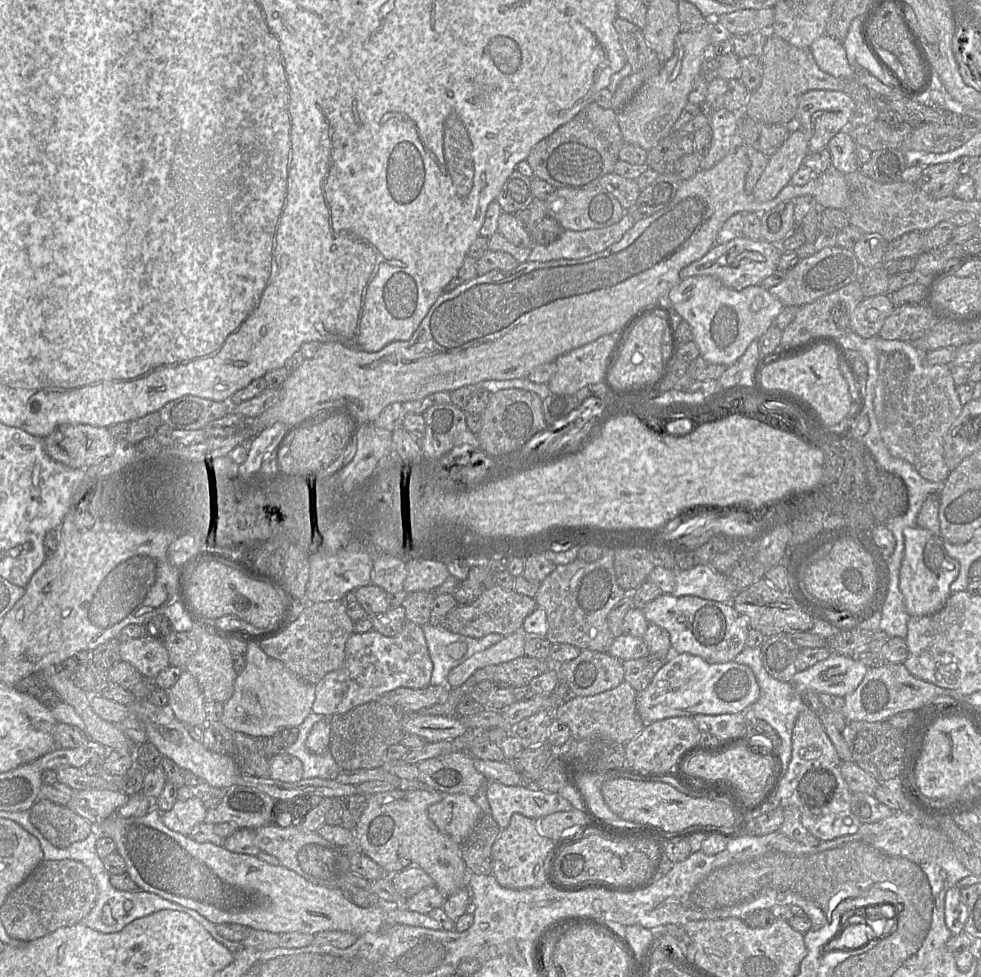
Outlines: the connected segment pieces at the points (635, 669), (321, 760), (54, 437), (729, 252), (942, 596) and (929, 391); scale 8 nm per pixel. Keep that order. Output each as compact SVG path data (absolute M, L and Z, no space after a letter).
M672 651L649 653L648 655L623 661L624 680L637 692L644 690L658 670L670 659Z
M311 712L298 726L296 741L287 748L286 753L295 756L302 762L304 779L321 778L336 780L336 777L342 772L342 769L335 762L330 749L327 749L322 754L313 754L305 745L312 726L326 718L330 720L330 717Z
M62 424L43 438L47 455L72 468L88 468L109 456L116 440L108 428L90 424Z
M743 235L724 244L715 246L701 259L692 262L679 272L680 280L695 275L708 275L719 279L725 286L742 290L751 285L760 284L763 279L773 274L778 268L782 255L779 244L761 240L752 240Z
M905 527L904 553L900 568L900 590L904 604L910 616L926 616L940 611L950 597L950 585L960 571L959 562L946 551L940 535L925 528Z
M877 336L876 340L876 352L878 355L878 378L875 386L875 395L874 395L874 413L879 426L880 434L884 444L889 450L890 454L899 459L903 459L909 462L918 473L925 478L926 480L932 482L945 482L950 470L945 463L943 457L943 439L947 434L949 428L956 420L956 418L960 415L963 405L959 400L959 396L957 394L957 387L954 383L953 377L951 375L951 370L947 365L933 365L930 366L925 362L925 354L927 352L922 352L917 349L912 342L907 341L899 341L899 340L885 340Z

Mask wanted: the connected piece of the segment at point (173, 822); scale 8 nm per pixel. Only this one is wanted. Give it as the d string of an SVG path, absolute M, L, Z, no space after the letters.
M197 798L177 800L169 811L161 813L161 820L170 830L189 836L195 826L204 822L206 812Z

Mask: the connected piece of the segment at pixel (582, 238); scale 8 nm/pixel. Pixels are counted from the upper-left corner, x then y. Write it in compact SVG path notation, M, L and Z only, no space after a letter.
M626 212L619 222L604 228L564 230L559 238L547 246L534 244L528 261L579 259L602 252L621 240L634 223L635 221Z

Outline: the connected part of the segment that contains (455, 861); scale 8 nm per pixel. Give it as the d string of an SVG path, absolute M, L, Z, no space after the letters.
M400 789L373 794L368 796L368 805L354 830L362 852L384 871L401 872L409 868L421 868L433 878L435 887L445 897L467 888L468 877L461 845L444 835L427 813L430 805L441 801L447 794Z

